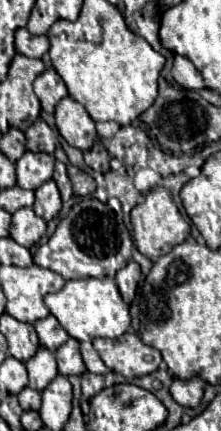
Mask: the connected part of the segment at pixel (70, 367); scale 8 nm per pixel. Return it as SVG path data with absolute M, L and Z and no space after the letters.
M68 339L58 351L56 351L56 361L58 361L58 373L64 377L70 375L82 375L86 373L86 365L82 361L82 355L78 351L80 343L76 339Z

